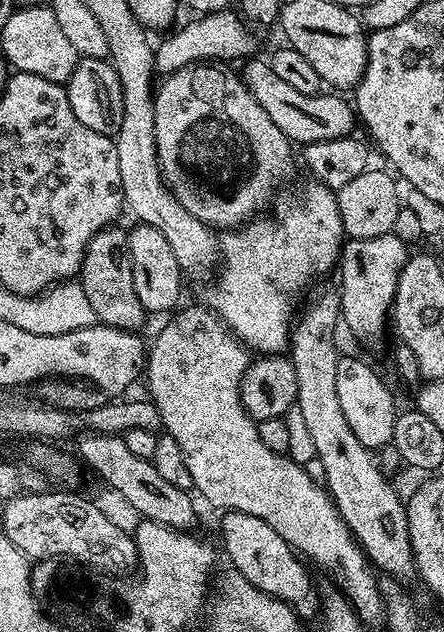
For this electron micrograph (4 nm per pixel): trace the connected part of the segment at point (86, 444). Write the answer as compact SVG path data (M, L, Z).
M86 430L77 437L76 443L77 459L85 467L87 464L132 511L139 512L142 520L151 520L160 526L183 530L195 527L193 524L198 520L198 512L194 509L195 497L187 489L172 486L172 482L167 482L160 475L160 470L156 470L153 462L136 458L136 454L131 454L128 446L124 446L121 436Z

